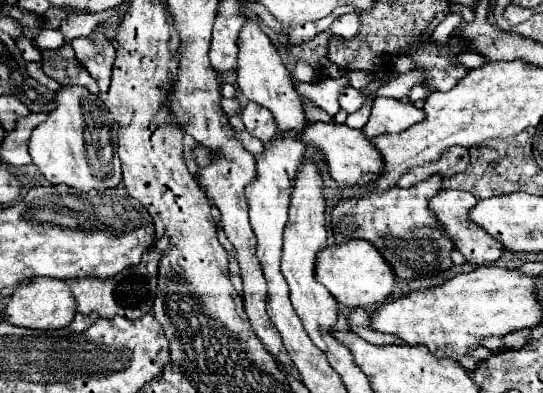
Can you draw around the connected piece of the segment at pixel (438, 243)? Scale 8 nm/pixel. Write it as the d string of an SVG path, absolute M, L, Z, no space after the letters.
M431 175L425 181L419 181L411 185L409 189L403 187L391 187L387 193L371 193L361 199L343 199L339 201L333 211L331 211L331 225L333 225L333 237L337 243L347 243L349 239L367 239L371 241L381 253L385 253L387 261L395 269L395 275L399 279L415 279L415 277L425 277L433 275L433 271L447 271L451 263L451 251L453 243L447 239L447 235L441 231L439 221L433 217L433 213L427 209L427 201L441 189L441 177Z

